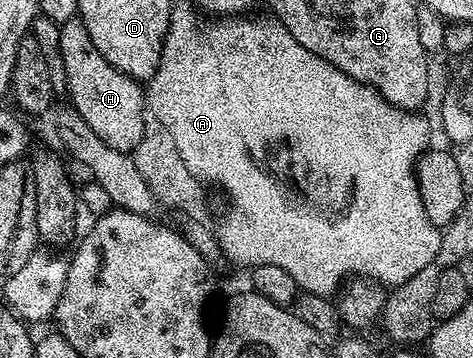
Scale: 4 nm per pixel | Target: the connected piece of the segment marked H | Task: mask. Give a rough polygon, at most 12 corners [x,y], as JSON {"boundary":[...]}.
{"boundary":[[59,25],[71,107],[106,145],[131,154],[146,92],[90,42]]}

